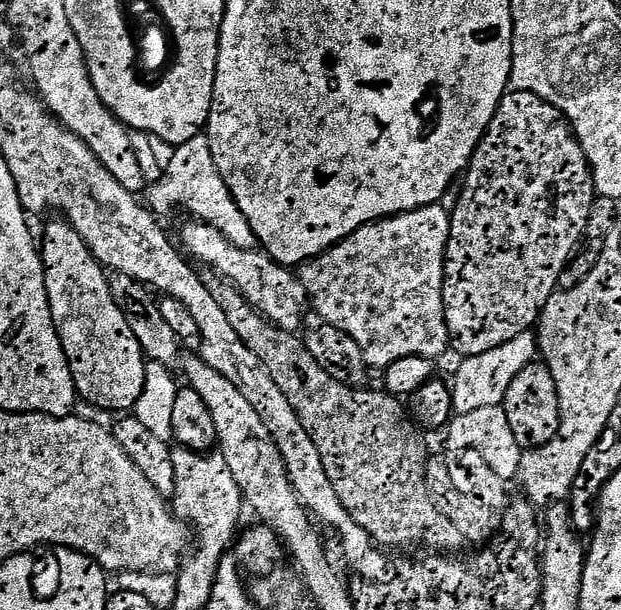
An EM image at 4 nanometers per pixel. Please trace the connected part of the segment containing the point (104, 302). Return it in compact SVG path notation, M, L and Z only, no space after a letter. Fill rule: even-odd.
M61 217L55 220L55 223L48 224L46 232L40 235L40 254L52 317L70 366L74 387L83 400L86 398L88 402L95 403L98 407L111 407L114 411L122 411L118 413L129 412L144 389L148 360L142 354L140 341L136 341L132 329L128 329L124 313L120 313L116 301L112 301L110 281L102 264L88 249L80 233L72 229L70 223Z

